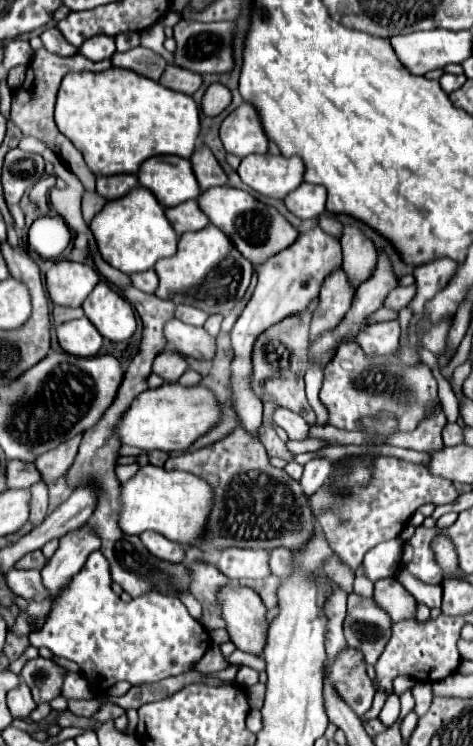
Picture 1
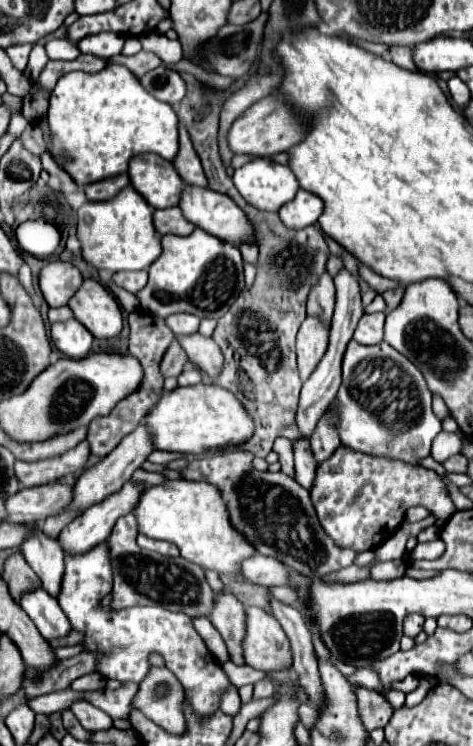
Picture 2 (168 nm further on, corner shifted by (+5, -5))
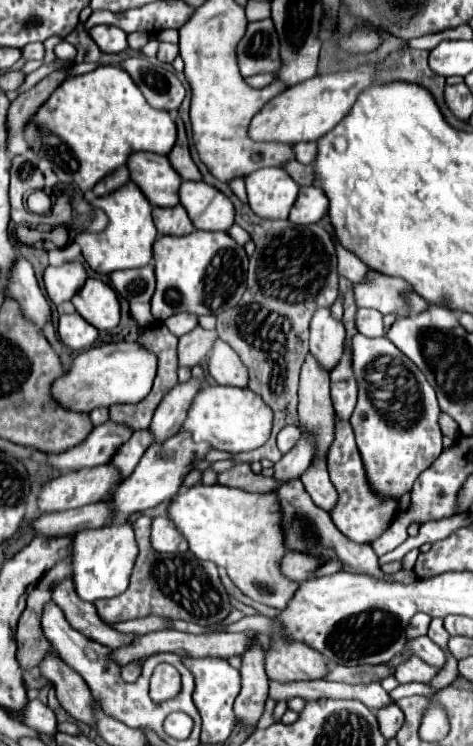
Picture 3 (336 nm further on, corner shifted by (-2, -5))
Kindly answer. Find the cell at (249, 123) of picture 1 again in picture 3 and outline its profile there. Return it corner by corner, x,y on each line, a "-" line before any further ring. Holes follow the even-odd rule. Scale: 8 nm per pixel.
373,65
329,73
329,75
317,75
315,79
307,79
295,87
285,89
277,97
273,97
265,107
253,117
249,125
249,139
253,141
275,141
275,143
299,143
299,141
315,141
323,137
331,127
343,119
343,115
353,107
357,93
367,87
375,77

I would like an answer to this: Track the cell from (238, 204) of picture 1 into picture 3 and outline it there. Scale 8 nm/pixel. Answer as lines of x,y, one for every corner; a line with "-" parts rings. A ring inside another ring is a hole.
183,181
179,199
195,229
227,231
235,223
235,207
229,197
205,181

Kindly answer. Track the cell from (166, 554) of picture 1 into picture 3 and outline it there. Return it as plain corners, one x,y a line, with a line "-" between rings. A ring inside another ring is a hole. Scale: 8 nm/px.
155,517
151,525
151,545
155,551
175,553
175,551
187,551
187,543
179,531
175,531
175,525
167,517

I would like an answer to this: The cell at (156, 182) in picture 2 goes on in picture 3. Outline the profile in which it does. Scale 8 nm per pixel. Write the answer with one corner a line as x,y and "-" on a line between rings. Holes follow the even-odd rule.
133,153
127,161
131,179
139,185
143,195
157,207
179,205
179,173
171,167
165,155

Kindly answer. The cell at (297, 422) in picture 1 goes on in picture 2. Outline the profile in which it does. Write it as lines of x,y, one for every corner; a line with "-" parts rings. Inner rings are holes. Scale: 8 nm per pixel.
296,439
294,441
294,479
304,489
310,489
314,485
314,477
316,477
316,459
312,455
312,449
308,447
308,441

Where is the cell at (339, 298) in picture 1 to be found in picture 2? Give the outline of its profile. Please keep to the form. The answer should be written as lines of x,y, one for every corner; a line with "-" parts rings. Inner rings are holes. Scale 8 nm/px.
308,317
300,331
298,331
298,341
296,341
296,353
298,353
298,373
300,379
308,379
312,375
316,363
320,363
322,355
326,353
328,347
328,329
316,319

